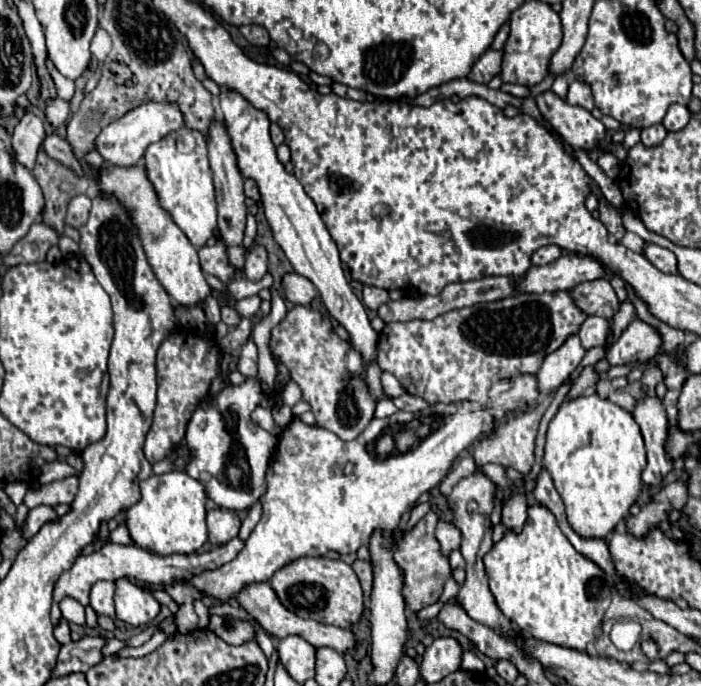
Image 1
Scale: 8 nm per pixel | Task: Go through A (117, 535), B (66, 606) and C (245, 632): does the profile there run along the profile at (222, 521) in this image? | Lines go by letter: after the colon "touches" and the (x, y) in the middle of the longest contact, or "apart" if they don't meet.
A: apart
B: apart
C: apart

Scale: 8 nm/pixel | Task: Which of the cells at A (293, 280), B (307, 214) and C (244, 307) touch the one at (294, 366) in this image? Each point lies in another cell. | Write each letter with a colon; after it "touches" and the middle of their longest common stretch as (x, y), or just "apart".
A: touches (302, 304)
B: touches (358, 351)
C: apart

